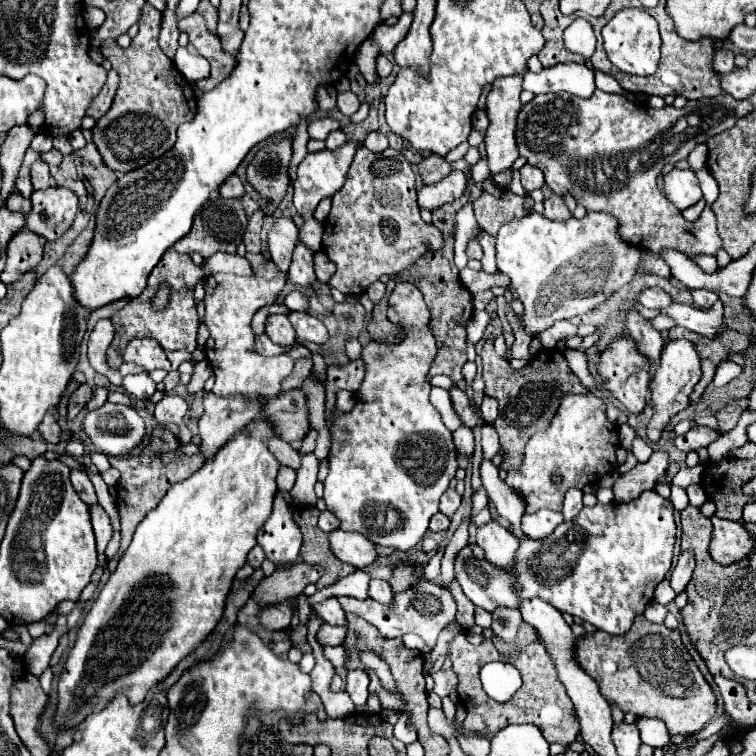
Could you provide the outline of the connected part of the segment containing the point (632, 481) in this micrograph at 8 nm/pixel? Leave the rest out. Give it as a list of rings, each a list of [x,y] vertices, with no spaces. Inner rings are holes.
[[[653,452],[651,458],[643,464],[637,464],[629,472],[621,474],[619,480],[613,486],[615,502],[631,502],[635,500],[643,490],[651,490],[661,476],[665,476],[669,466],[667,452]]]

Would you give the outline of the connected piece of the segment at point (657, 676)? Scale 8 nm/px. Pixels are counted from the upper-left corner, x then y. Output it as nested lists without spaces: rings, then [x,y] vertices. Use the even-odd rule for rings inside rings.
[[[637,616],[631,630],[623,636],[613,636],[597,630],[593,634],[577,638],[577,660],[581,660],[581,668],[585,668],[589,676],[593,676],[593,680],[601,688],[601,694],[609,702],[615,702],[623,712],[633,712],[635,716],[661,718],[667,724],[671,736],[689,736],[703,730],[717,710],[717,698],[699,668],[695,666],[693,658],[685,650],[679,632],[669,630],[665,624],[653,624],[645,616]]]

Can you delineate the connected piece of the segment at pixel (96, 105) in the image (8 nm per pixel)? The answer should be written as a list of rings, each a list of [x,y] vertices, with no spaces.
[[[111,70],[109,76],[107,76],[105,86],[103,86],[101,92],[95,96],[95,100],[91,100],[89,110],[87,110],[87,116],[91,116],[93,120],[99,120],[99,118],[111,108],[111,102],[113,102],[113,98],[115,98],[115,90],[117,90],[117,84],[119,84],[119,76],[117,76],[115,70]]]

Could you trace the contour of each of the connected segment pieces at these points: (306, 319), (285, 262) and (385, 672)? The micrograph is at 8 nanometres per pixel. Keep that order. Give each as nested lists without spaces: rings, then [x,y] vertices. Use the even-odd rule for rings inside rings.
[[[289,312],[287,318],[293,324],[299,340],[307,340],[307,342],[315,342],[315,344],[325,344],[329,340],[327,328],[315,316],[309,316],[305,312]]]
[[[279,218],[269,232],[269,250],[271,250],[271,260],[273,264],[281,270],[287,272],[293,256],[293,248],[299,242],[299,230],[293,224],[291,218]]]
[[[365,650],[365,652],[359,652],[359,658],[361,658],[361,664],[363,664],[367,670],[375,672],[375,676],[381,680],[381,686],[383,686],[387,692],[399,696],[399,690],[397,690],[397,684],[395,684],[393,676],[391,676],[391,670],[389,670],[387,662],[385,662],[377,652]]]

